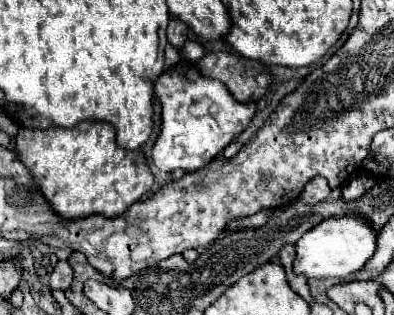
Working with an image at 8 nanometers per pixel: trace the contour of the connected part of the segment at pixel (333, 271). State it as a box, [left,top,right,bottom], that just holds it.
[294,218,376,278]

